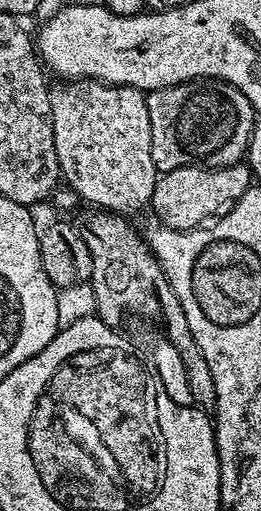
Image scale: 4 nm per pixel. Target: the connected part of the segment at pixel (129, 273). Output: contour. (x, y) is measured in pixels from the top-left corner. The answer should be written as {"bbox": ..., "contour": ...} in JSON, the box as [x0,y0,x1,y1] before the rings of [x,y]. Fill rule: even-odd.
{"bbox":[78,209,198,353],"contour":[[[100,209],[95,215],[92,212],[95,210],[88,210],[78,220],[78,230],[93,258],[91,285],[98,318],[108,327],[119,328],[124,315],[137,315],[148,323],[157,323],[178,353],[196,351],[198,345],[194,341],[194,333],[190,333],[186,313],[174,289],[170,289],[170,281],[164,276],[164,270],[148,246],[147,238],[141,232],[139,235],[121,214]]]}

